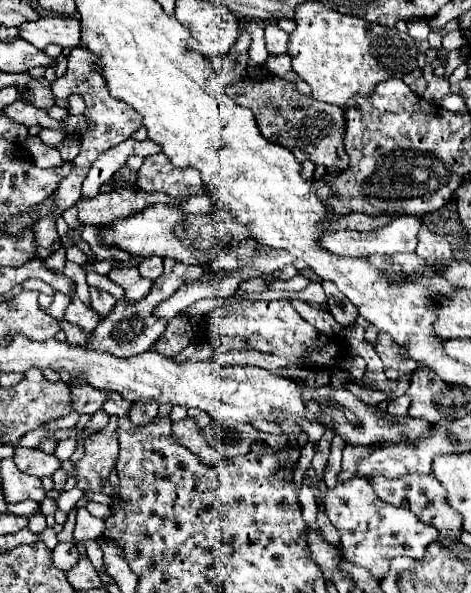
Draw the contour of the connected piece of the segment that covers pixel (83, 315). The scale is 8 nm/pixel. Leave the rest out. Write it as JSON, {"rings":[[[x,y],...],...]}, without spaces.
{"rings":[[[75,296],[73,302],[71,302],[71,304],[67,306],[67,310],[65,310],[65,320],[81,326],[85,332],[91,332],[91,330],[99,324],[101,318],[95,316],[95,312],[93,312],[89,306],[85,306],[85,304]]]}

